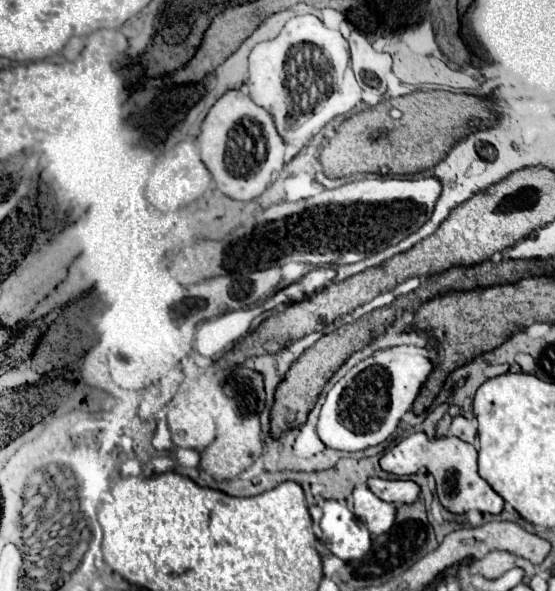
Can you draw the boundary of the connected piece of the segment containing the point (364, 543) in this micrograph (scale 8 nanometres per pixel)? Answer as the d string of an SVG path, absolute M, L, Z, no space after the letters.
M338 500L322 504L320 530L324 546L342 560L362 558L370 550L370 532L358 526L356 516Z

